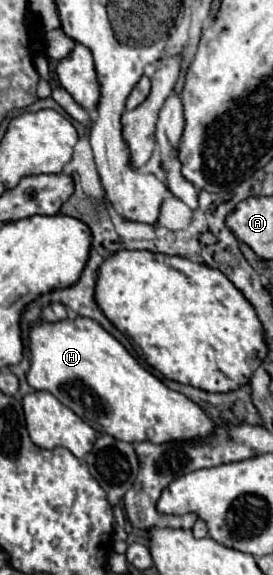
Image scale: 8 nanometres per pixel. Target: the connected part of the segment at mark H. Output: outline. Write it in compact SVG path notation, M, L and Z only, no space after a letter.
M76 317L76 319L62 319L62 321L38 321L38 323L32 323L30 325L30 369L26 373L26 381L32 389L36 391L48 391L52 393L58 401L62 401L66 407L74 409L74 413L78 413L78 417L82 417L92 429L100 431L100 433L108 433L112 437L118 437L120 441L130 441L130 443L138 443L138 441L144 441L144 437L148 441L154 441L154 443L162 443L162 441L180 441L180 439L186 439L186 437L202 437L202 433L210 433L210 417L198 407L194 405L190 399L182 397L182 393L176 393L172 389L168 389L160 379L156 379L150 371L146 371L106 329L102 329L96 321L88 319L88 317Z

